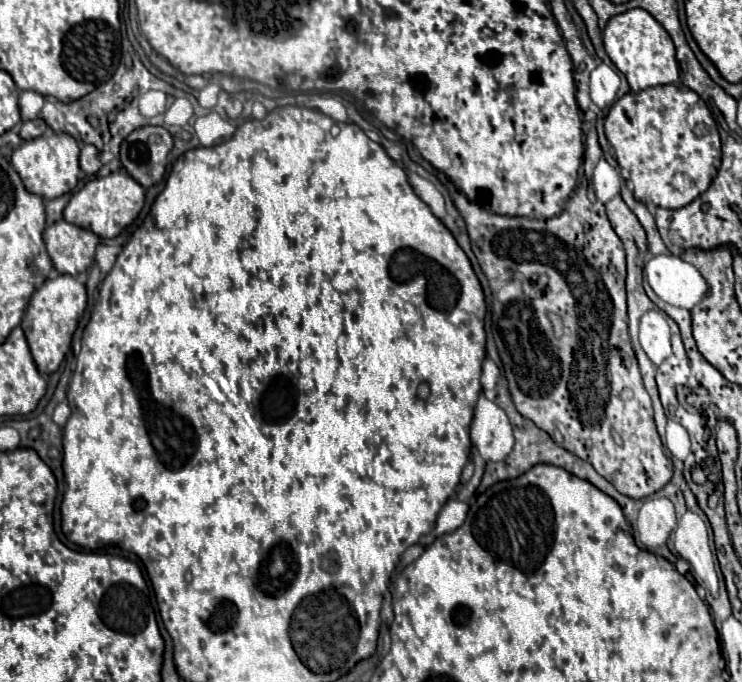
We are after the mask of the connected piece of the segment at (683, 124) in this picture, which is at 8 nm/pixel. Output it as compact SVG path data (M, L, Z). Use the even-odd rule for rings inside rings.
M658 85L618 99L604 121L620 169L628 171L634 197L662 209L682 209L704 193L720 169L720 137L706 103L690 89Z

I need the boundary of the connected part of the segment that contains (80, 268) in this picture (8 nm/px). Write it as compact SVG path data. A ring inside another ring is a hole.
M62 219L44 229L44 243L54 267L60 273L76 277L94 263L100 237L90 229L82 229Z

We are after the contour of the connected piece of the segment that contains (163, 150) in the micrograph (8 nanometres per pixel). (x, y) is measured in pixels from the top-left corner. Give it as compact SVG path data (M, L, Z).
M142 127L132 131L120 147L122 167L142 185L152 187L164 179L166 157L172 149L172 135L164 127Z

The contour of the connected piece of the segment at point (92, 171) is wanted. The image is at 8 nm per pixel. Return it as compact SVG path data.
M84 145L80 151L80 169L90 177L96 175L102 167L102 161L98 155L100 155L100 151L94 145Z

